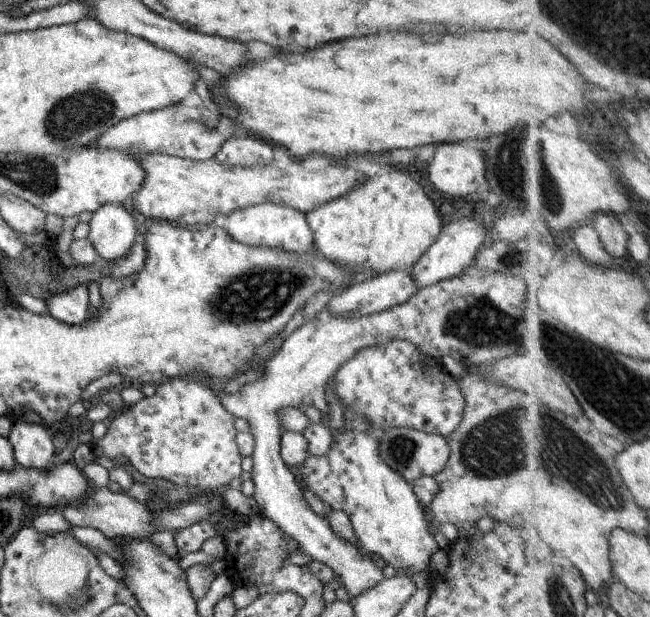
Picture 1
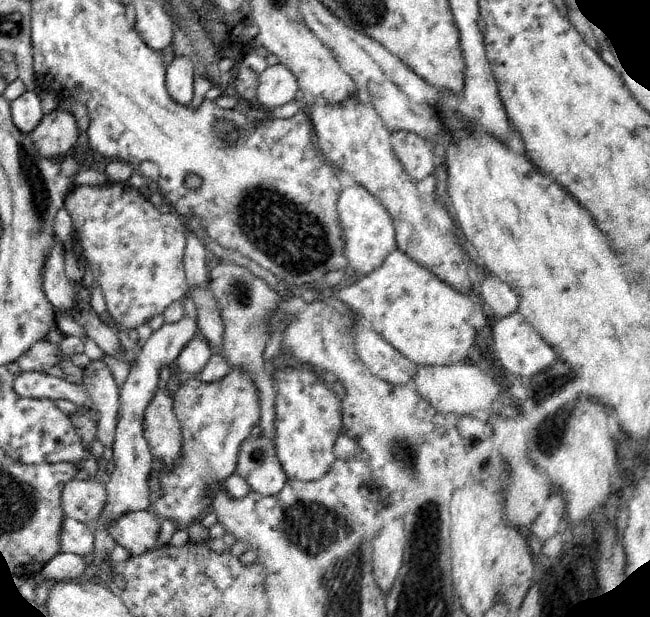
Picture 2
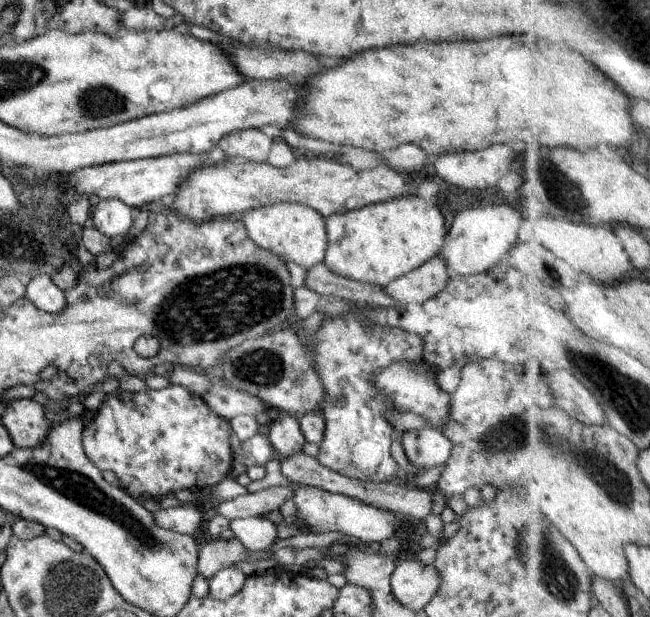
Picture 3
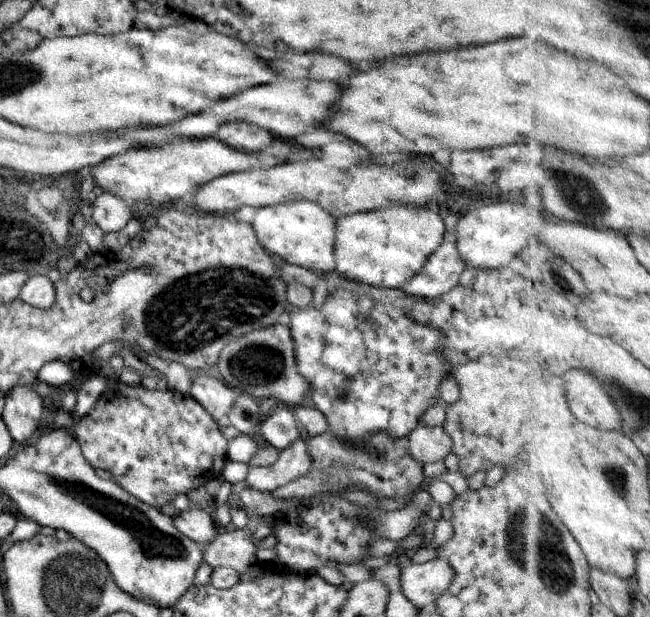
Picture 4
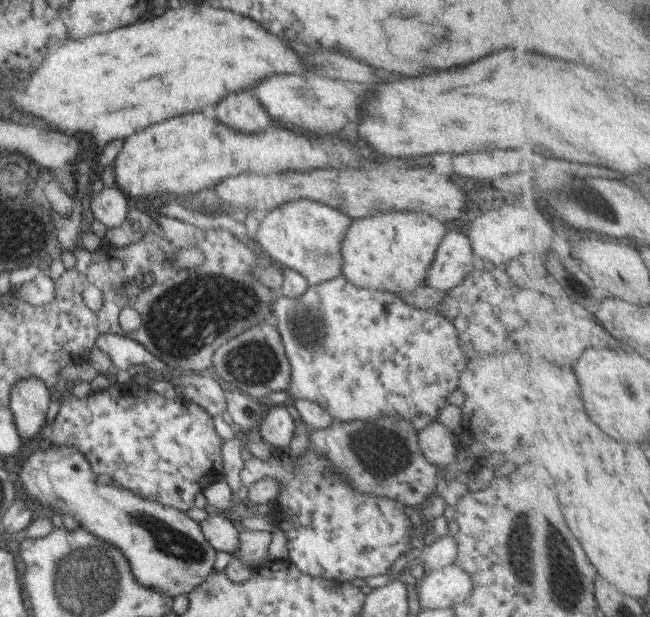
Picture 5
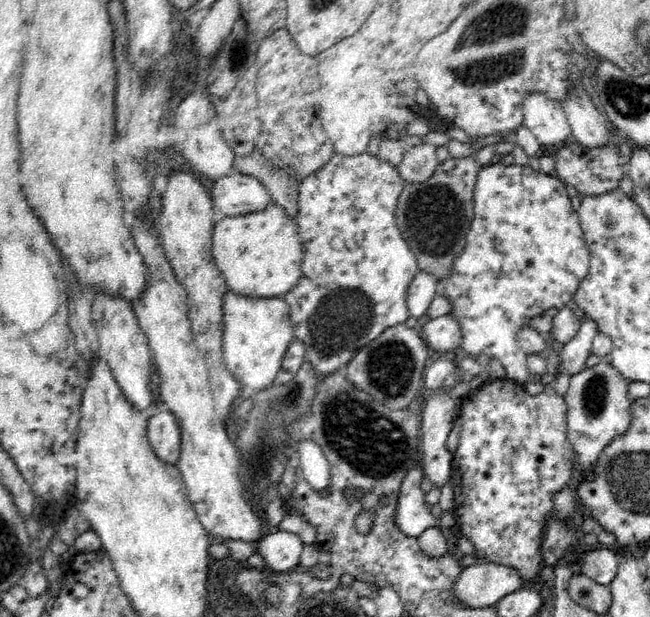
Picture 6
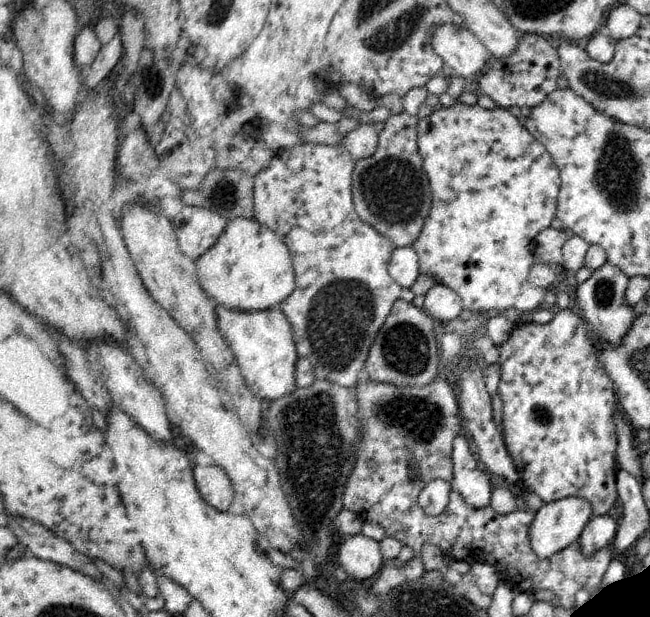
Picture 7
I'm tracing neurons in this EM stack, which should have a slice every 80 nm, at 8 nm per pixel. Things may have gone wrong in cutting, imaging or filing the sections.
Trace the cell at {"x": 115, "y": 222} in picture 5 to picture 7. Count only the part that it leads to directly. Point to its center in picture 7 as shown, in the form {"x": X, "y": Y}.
{"x": 360, "y": 558}

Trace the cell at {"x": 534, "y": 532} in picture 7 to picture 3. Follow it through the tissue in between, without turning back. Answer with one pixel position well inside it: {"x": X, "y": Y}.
{"x": 24, "y": 422}

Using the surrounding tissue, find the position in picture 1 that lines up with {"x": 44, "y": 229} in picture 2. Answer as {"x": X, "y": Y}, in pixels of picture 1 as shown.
{"x": 101, "y": 496}

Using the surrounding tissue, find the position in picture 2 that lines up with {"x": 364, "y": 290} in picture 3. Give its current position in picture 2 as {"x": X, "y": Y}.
{"x": 362, "y": 330}

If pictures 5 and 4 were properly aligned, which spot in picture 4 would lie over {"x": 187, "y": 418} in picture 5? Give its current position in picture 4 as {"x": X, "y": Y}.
{"x": 182, "y": 416}

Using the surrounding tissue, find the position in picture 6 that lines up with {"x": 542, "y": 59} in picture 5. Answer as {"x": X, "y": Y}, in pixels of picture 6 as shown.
{"x": 19, "y": 153}

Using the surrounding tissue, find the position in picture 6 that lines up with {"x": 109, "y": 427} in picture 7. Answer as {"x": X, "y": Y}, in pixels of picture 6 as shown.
{"x": 81, "y": 349}

